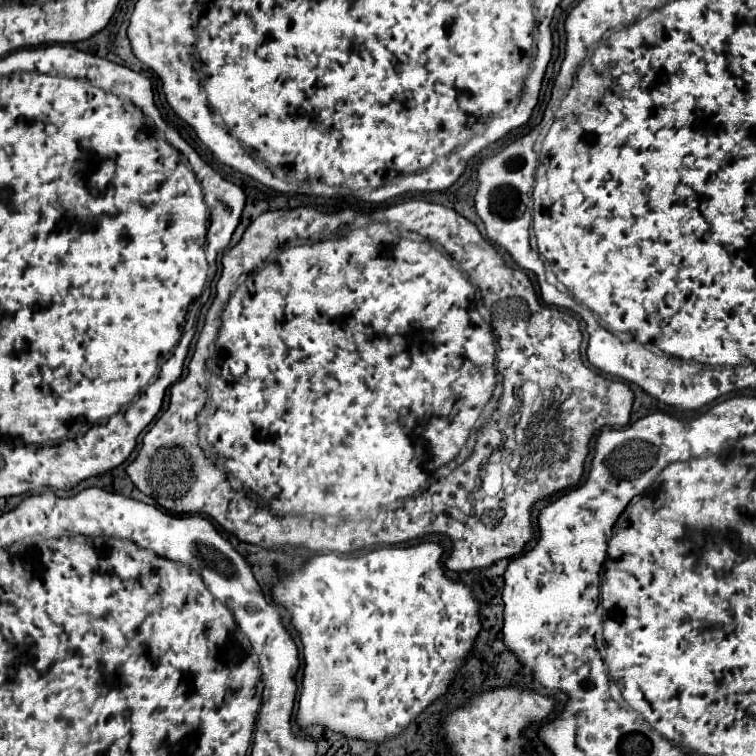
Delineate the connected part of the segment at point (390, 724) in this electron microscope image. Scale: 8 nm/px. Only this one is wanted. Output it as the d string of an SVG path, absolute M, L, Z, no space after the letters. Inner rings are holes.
M421 542L421 544L413 544L413 546L385 546L385 548L375 548L367 554L355 556L355 558L347 558L347 556L329 552L323 556L313 556L313 560L309 560L309 564L305 564L303 570L281 578L277 582L277 586L273 586L273 598L291 612L291 622L297 628L303 648L305 648L303 688L301 688L299 712L297 712L297 722L303 728L317 724L317 726L323 726L333 732L341 732L351 738L361 738L367 742L383 742L391 736L397 736L397 732L401 732L411 720L415 720L435 698L439 698L441 694L447 692L449 680L455 676L455 672L459 670L459 666L465 660L465 654L471 650L471 646L479 634L481 622L479 622L479 614L477 614L479 604L473 598L471 590L445 576L445 570L439 564L441 554L443 554L443 548L437 542Z

